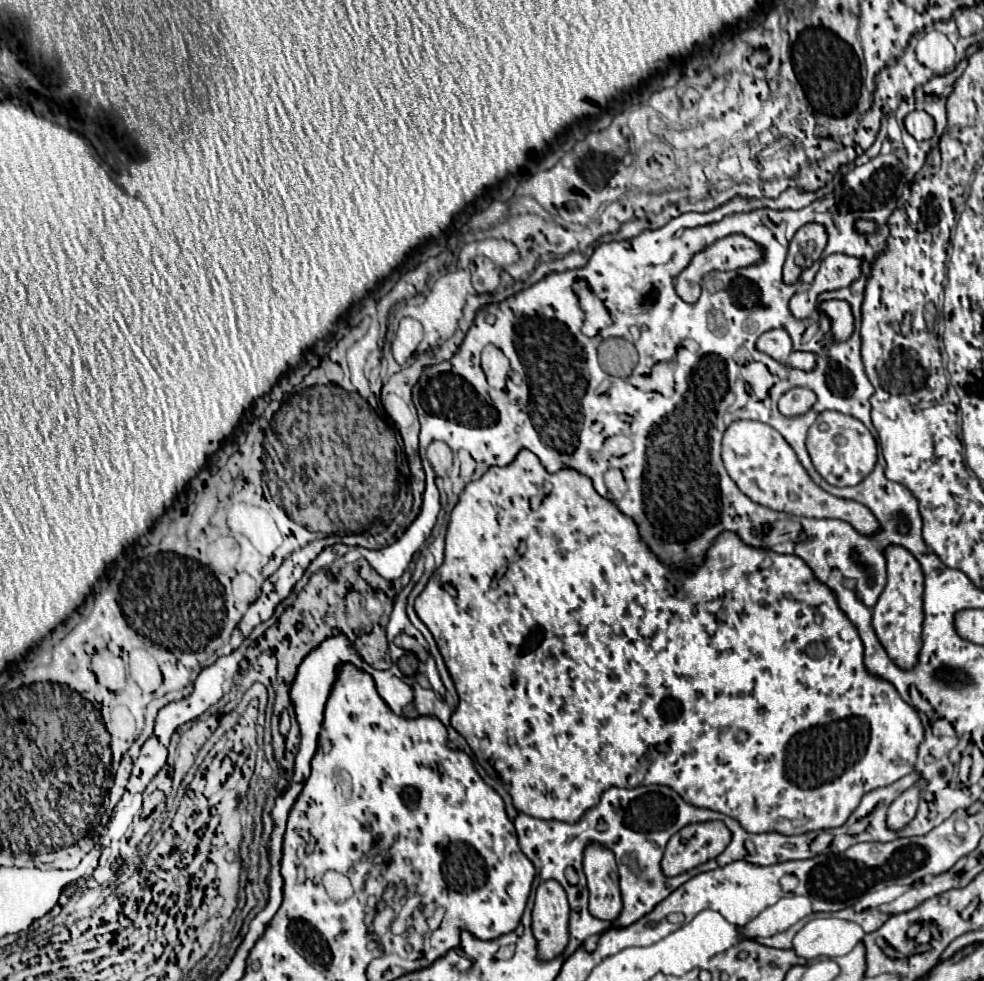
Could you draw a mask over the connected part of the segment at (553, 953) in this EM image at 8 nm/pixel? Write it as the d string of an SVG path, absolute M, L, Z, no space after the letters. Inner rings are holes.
M544 881L540 883L534 902L534 911L532 911L532 933L536 943L536 953L540 961L552 961L558 955L564 953L568 945L568 919L570 919L570 907L566 893L558 881Z

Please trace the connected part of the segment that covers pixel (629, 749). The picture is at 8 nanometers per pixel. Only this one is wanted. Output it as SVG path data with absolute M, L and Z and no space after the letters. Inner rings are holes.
M522 449L510 465L490 467L482 479L466 485L450 515L446 557L438 575L440 581L428 581L414 607L434 635L460 697L452 715L452 727L468 741L476 757L494 769L502 787L510 793L514 807L526 815L576 823L588 809L598 805L606 789L628 787L634 769L640 769L640 761L648 757L646 785L672 787L686 803L724 813L736 819L748 833L802 835L844 825L866 793L892 785L914 771L918 745L924 741L918 711L908 707L892 685L866 673L858 631L838 609L834 593L814 581L812 569L800 557L746 547L734 533L722 533L710 547L700 571L690 577L670 573L638 541L634 521L622 515L614 503L600 497L588 477L574 473L574 469L562 469L562 473L550 475L542 469L534 453ZM738 731L746 731L748 739L736 741Z

